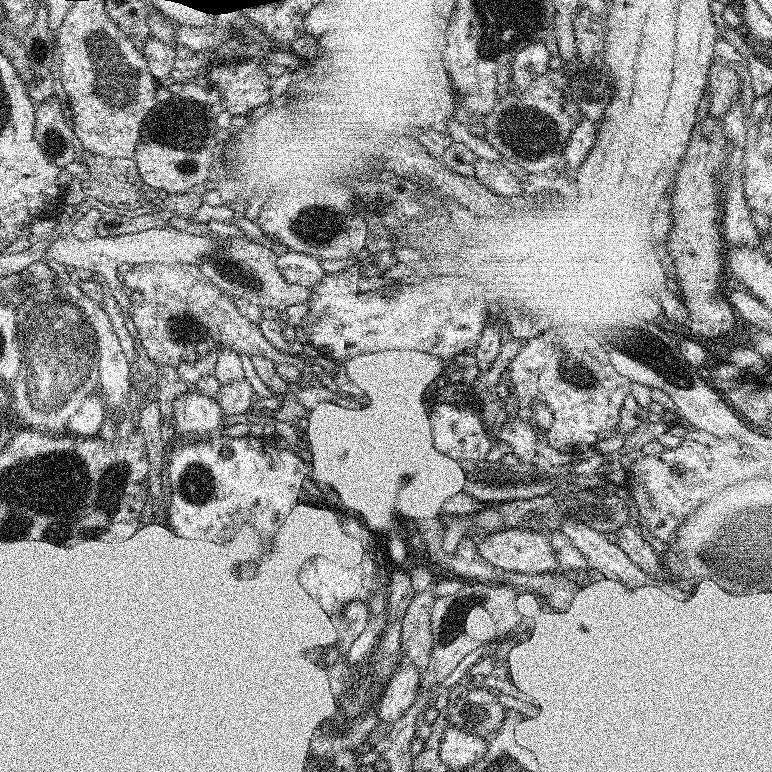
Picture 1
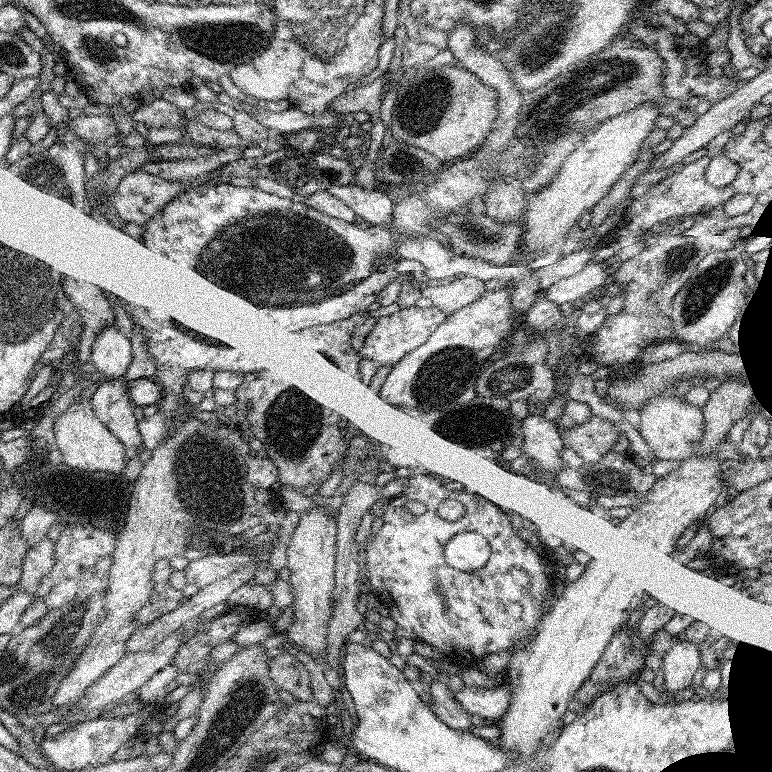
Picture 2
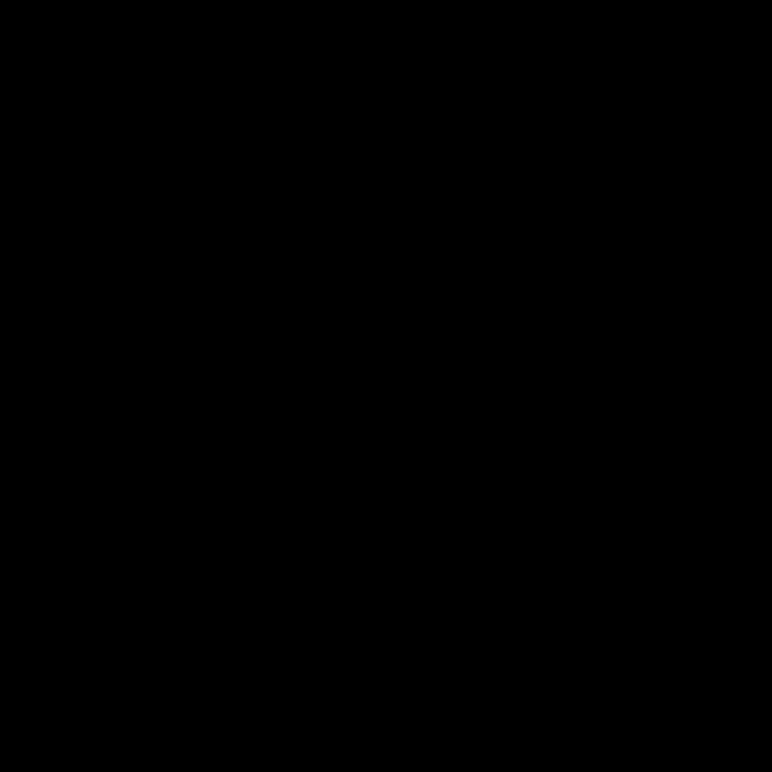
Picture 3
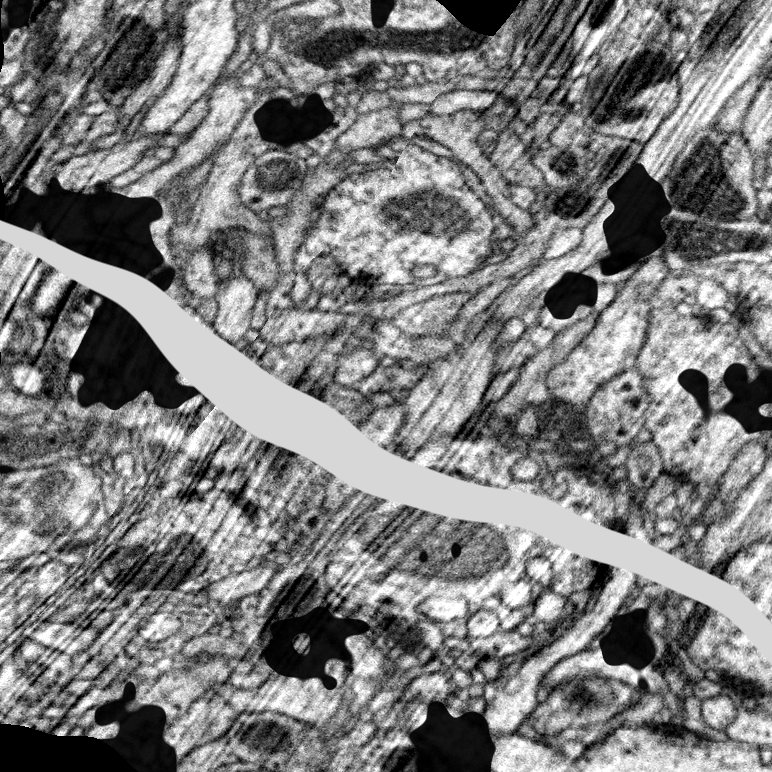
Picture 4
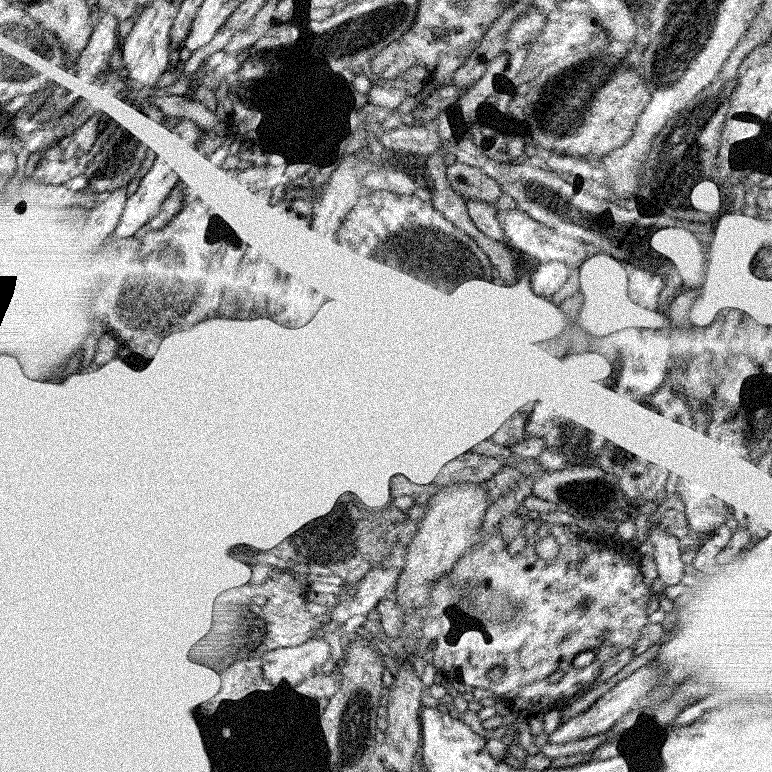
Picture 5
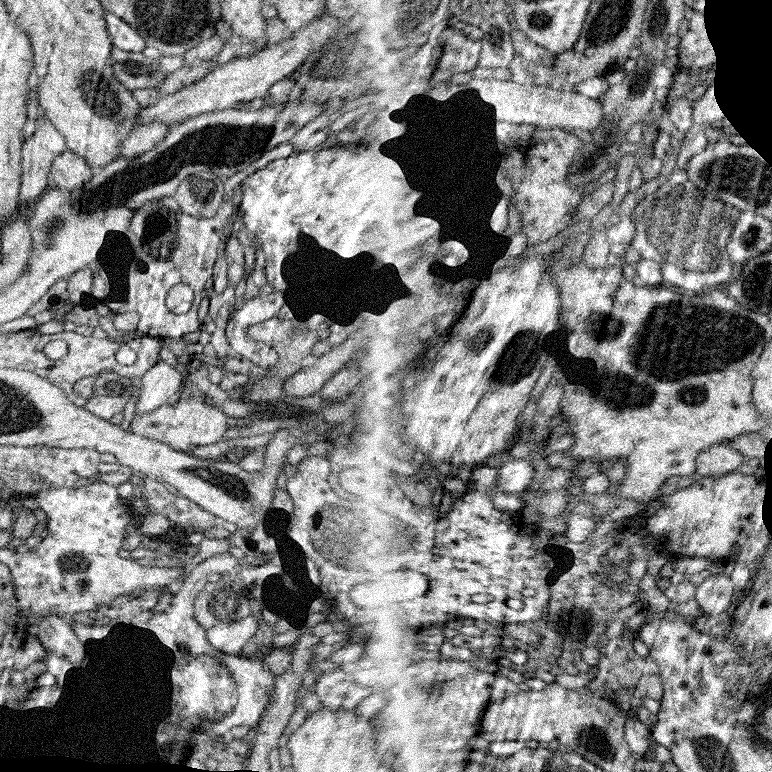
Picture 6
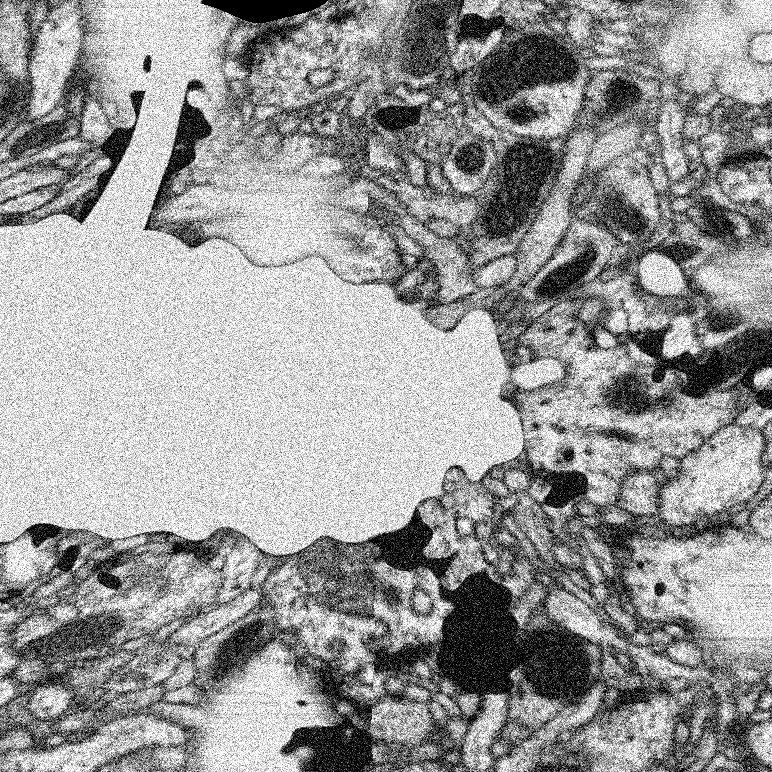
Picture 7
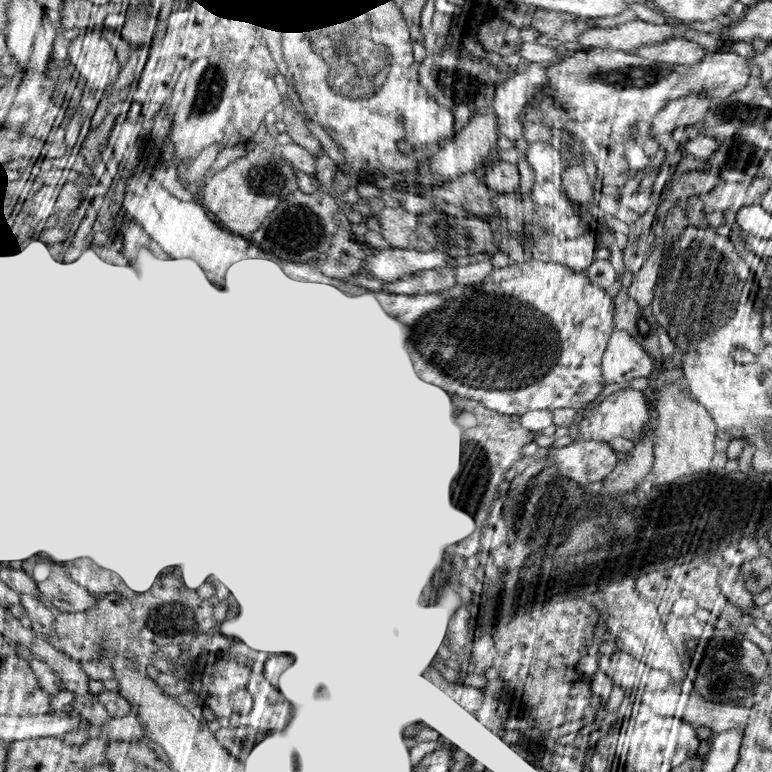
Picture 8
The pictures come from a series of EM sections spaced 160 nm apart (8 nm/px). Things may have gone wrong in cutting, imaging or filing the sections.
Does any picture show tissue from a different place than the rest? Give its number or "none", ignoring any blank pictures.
none

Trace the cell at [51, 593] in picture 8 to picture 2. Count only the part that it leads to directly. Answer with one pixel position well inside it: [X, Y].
[731, 402]

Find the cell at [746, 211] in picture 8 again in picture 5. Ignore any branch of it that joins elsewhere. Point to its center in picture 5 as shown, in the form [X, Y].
[156, 187]

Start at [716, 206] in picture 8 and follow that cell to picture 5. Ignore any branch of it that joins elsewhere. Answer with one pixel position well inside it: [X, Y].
[54, 196]

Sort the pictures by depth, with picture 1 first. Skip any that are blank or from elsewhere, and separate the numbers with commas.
1, 6, 7, 4, 5, 2, 8

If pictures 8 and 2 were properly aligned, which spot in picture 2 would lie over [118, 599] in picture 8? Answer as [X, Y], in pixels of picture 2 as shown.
[656, 458]

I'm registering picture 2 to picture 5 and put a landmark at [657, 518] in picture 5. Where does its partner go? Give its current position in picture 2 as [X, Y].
[543, 440]

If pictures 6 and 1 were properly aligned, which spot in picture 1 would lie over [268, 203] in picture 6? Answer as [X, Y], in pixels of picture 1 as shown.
[462, 319]

